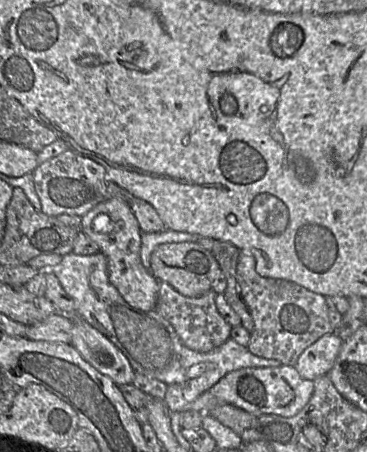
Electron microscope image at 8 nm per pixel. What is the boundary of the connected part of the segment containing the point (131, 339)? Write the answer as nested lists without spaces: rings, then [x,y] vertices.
[[[100,252],[86,256],[69,253],[62,257],[59,264],[48,270],[58,278],[65,292],[72,298],[75,305],[72,316],[86,321],[105,335],[126,356],[135,374],[155,378],[167,385],[179,384],[187,402],[192,402],[231,371],[249,367],[278,367],[282,365],[277,360],[265,359],[252,354],[247,347],[236,343],[232,339],[209,352],[197,352],[187,348],[181,343],[170,323],[154,310],[143,311],[134,308],[123,299],[109,281],[107,259]]]

